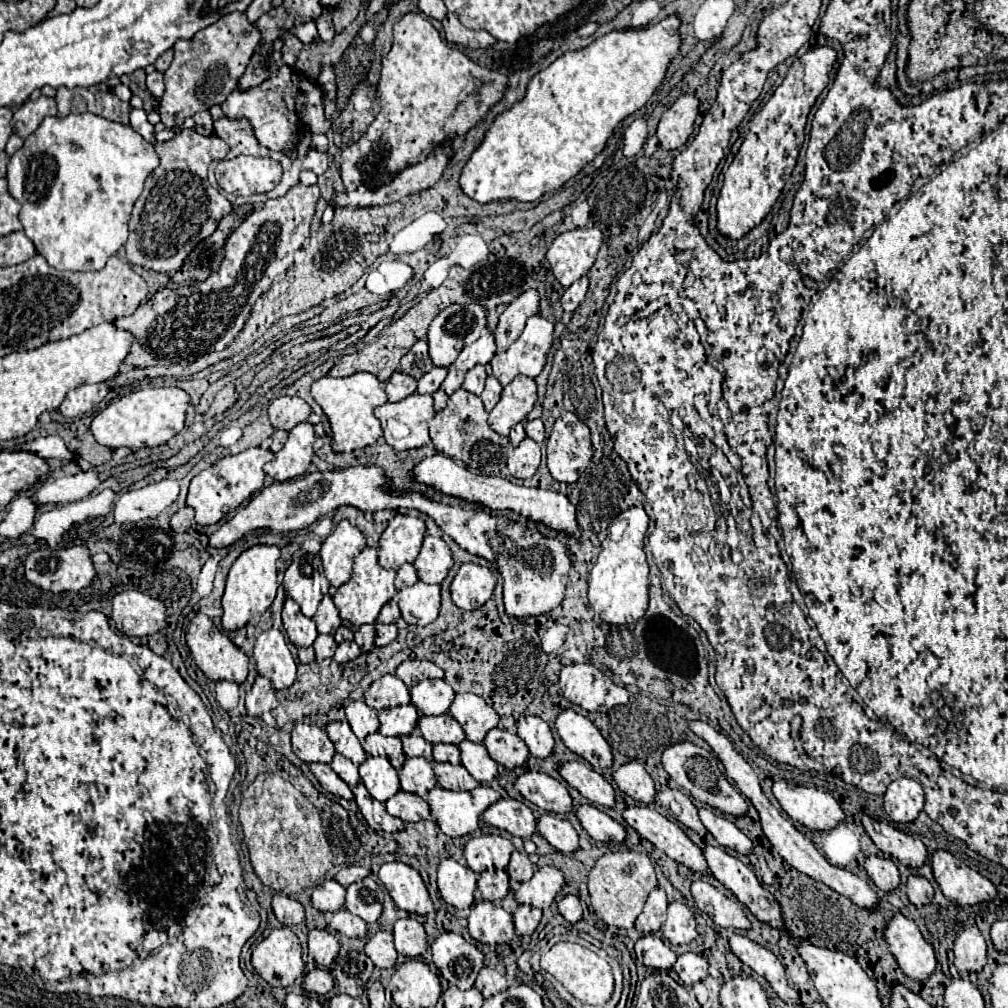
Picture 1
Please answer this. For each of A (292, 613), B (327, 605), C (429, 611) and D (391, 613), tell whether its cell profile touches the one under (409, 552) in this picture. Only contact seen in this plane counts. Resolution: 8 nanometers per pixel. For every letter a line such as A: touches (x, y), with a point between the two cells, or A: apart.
A: apart
B: apart
C: apart
D: apart

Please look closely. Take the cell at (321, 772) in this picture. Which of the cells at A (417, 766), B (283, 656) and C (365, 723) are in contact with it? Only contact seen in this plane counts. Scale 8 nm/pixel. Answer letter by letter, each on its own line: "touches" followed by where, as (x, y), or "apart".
A: apart
B: apart
C: apart

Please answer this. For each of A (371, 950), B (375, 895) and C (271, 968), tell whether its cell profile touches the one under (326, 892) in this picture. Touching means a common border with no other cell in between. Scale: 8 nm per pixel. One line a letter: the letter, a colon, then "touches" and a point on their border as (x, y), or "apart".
A: apart
B: touches (345, 897)
C: apart

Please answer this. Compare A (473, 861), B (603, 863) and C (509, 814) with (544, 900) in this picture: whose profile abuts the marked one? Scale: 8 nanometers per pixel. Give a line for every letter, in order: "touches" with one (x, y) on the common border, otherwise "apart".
A: apart
B: apart
C: apart

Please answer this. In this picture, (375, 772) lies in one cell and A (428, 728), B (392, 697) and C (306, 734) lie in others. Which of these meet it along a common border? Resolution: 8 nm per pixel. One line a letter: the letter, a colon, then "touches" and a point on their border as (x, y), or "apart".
A: apart
B: apart
C: apart

